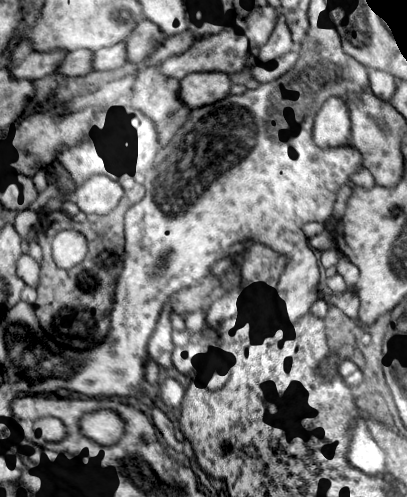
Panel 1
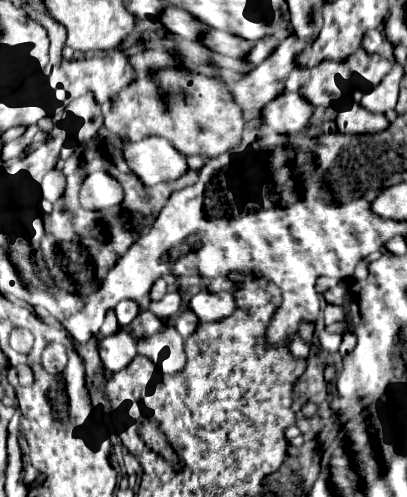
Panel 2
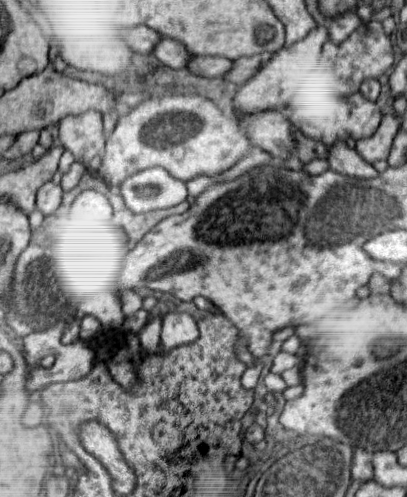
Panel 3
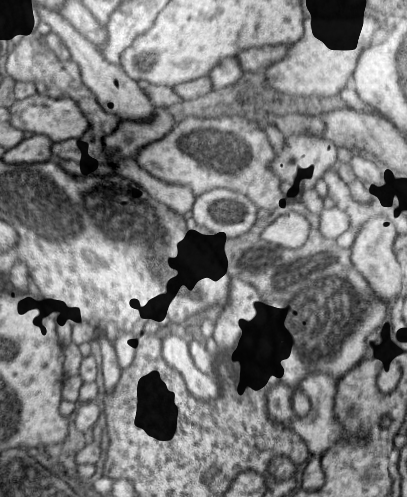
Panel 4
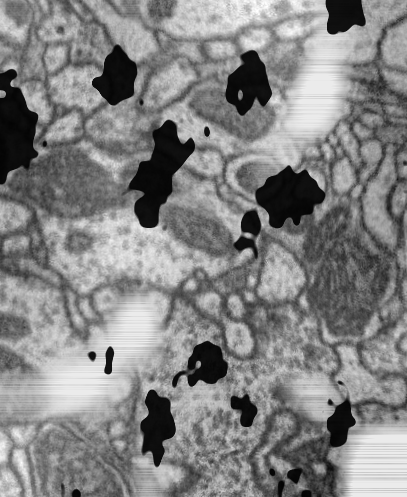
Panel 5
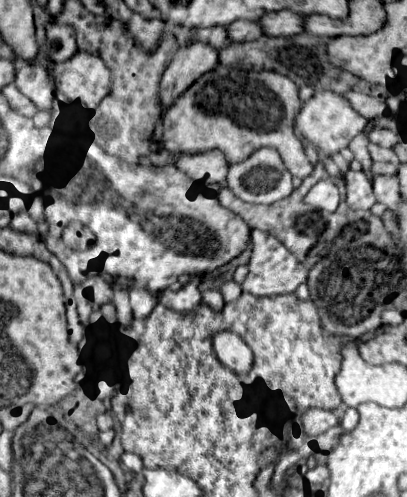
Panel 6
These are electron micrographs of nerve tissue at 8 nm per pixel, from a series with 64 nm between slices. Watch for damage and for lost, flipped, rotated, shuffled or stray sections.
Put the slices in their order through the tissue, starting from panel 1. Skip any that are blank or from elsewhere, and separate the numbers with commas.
1, 2, 3, 4, 5, 6

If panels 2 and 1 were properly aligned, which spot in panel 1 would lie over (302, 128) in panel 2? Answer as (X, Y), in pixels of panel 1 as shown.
(214, 94)

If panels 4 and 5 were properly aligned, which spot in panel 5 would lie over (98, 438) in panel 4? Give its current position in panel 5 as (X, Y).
(132, 413)

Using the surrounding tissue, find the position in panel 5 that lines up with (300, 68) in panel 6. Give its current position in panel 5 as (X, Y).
(286, 72)

